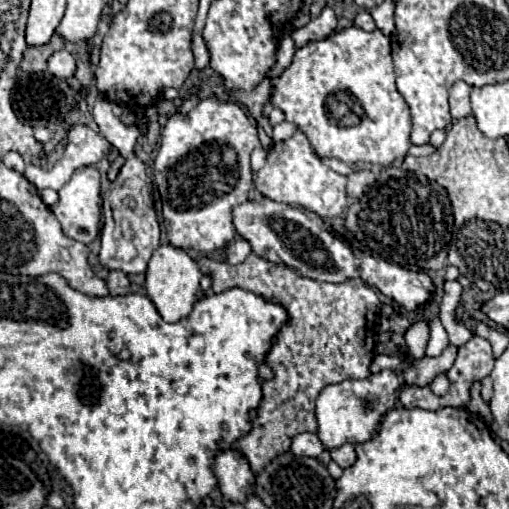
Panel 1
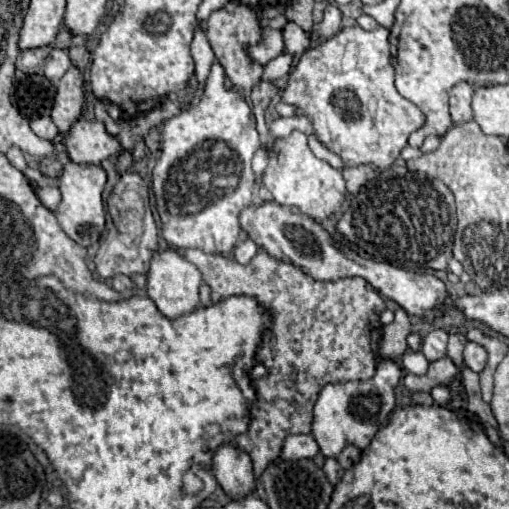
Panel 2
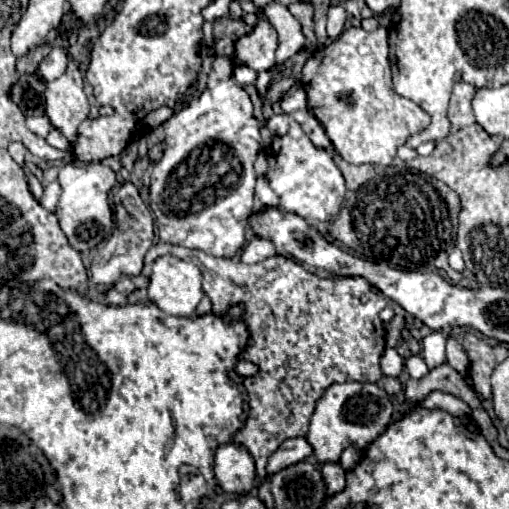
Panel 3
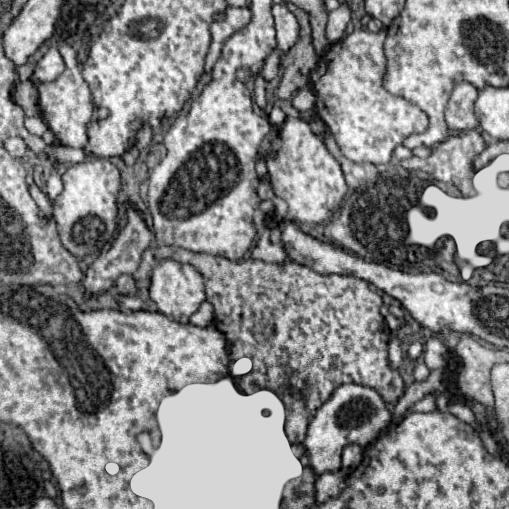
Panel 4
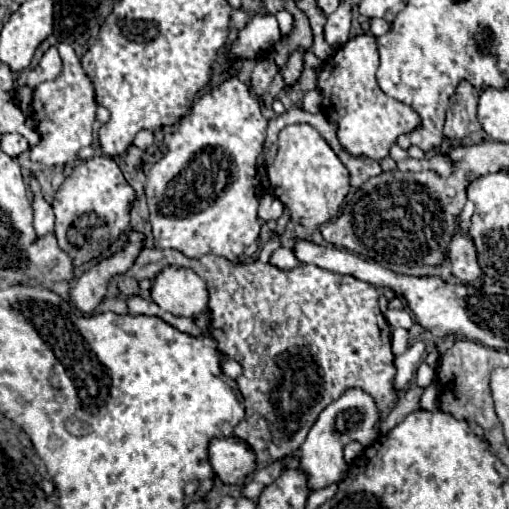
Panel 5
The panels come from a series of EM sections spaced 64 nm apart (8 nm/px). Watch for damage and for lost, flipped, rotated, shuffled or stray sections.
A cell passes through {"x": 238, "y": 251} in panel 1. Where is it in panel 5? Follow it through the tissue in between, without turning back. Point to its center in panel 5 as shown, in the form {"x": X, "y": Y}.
{"x": 284, "y": 259}

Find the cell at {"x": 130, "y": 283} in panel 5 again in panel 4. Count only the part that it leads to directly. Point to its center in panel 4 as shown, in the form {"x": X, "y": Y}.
{"x": 126, "y": 285}

